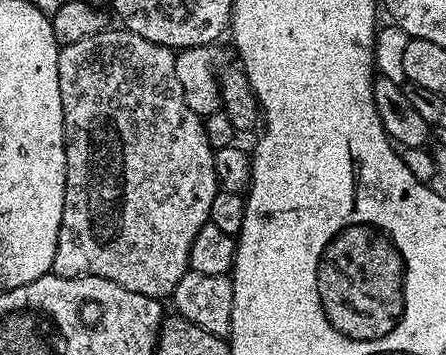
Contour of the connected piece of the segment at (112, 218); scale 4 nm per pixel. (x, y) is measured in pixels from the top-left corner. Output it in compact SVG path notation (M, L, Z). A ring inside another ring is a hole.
M109 26L104 32L91 34L91 38L79 38L79 42L60 45L59 98L63 102L65 123L65 197L63 222L59 226L55 262L51 272L54 276L62 276L68 280L76 276L98 276L123 286L123 290L161 300L172 297L175 286L179 286L179 278L183 278L183 274L190 271L191 242L195 242L195 234L199 234L199 230L203 230L203 226L209 223L211 201L219 191L213 165L215 149L207 142L203 117L195 114L195 110L187 106L187 98L183 98L183 86L179 86L179 78L175 78L174 49L147 42L147 38L139 38L139 34L124 26L116 27Z

